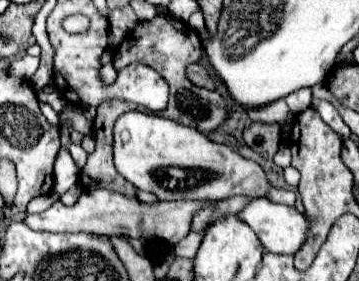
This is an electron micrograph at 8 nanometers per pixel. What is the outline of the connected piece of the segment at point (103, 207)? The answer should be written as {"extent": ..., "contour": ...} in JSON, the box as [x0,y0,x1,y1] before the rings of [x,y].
{"extent":[25,189,211,245],"contour":[[[93,189],[83,191],[79,201],[71,207],[63,205],[61,201],[53,203],[47,211],[37,215],[27,215],[25,225],[33,231],[53,231],[53,233],[77,233],[77,231],[89,231],[99,235],[127,235],[135,239],[145,239],[149,235],[157,235],[165,239],[169,245],[175,245],[189,233],[191,217],[211,201],[159,201],[155,205],[129,199],[121,193],[109,191],[109,189]]]}

